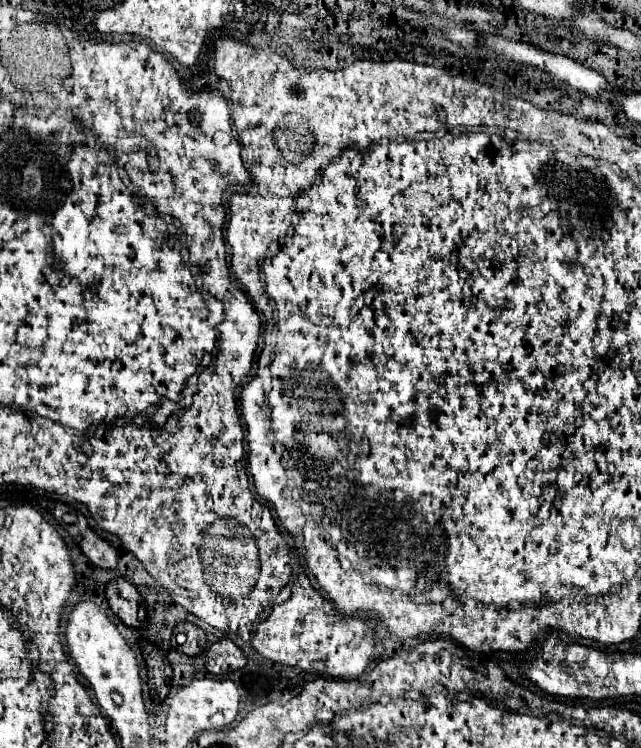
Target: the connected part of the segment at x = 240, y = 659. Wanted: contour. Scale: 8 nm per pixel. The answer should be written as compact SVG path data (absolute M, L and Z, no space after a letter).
M221 639L215 645L207 649L207 671L213 675L225 675L231 671L237 671L245 667L247 659L243 651L231 641L231 639Z

